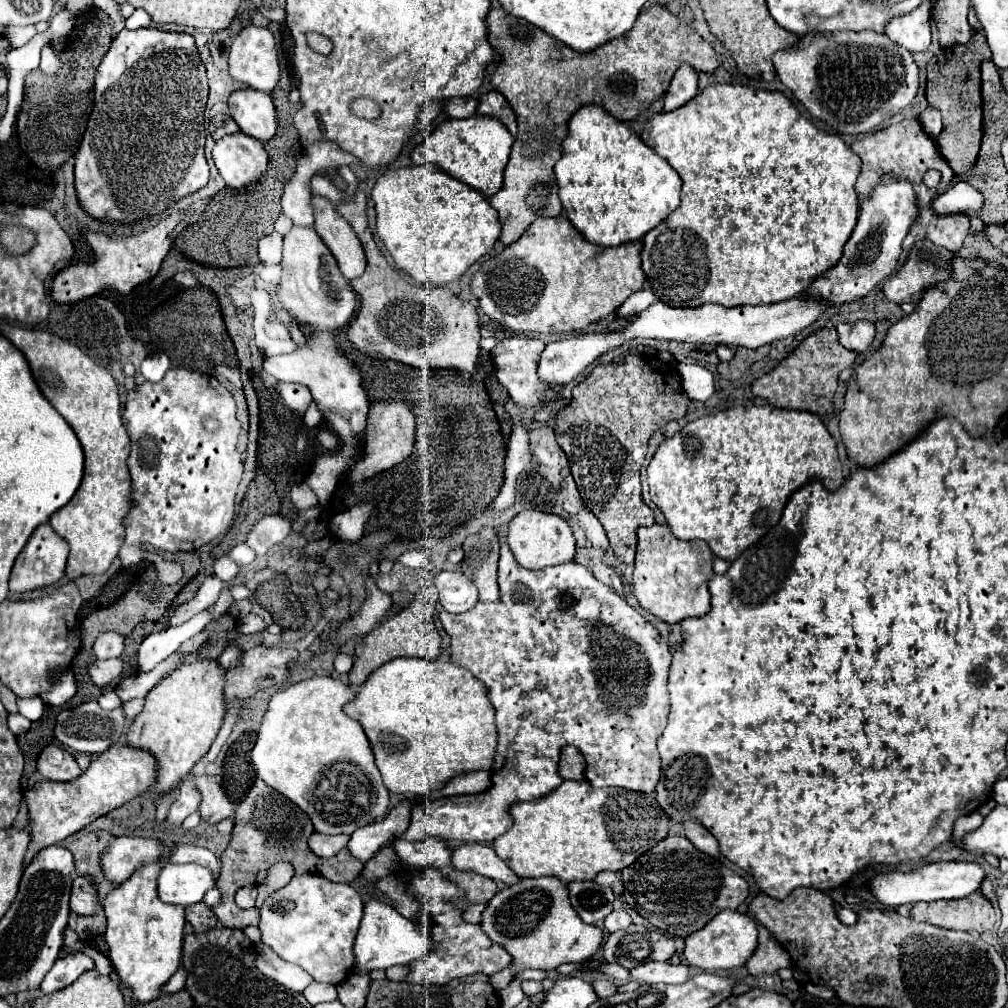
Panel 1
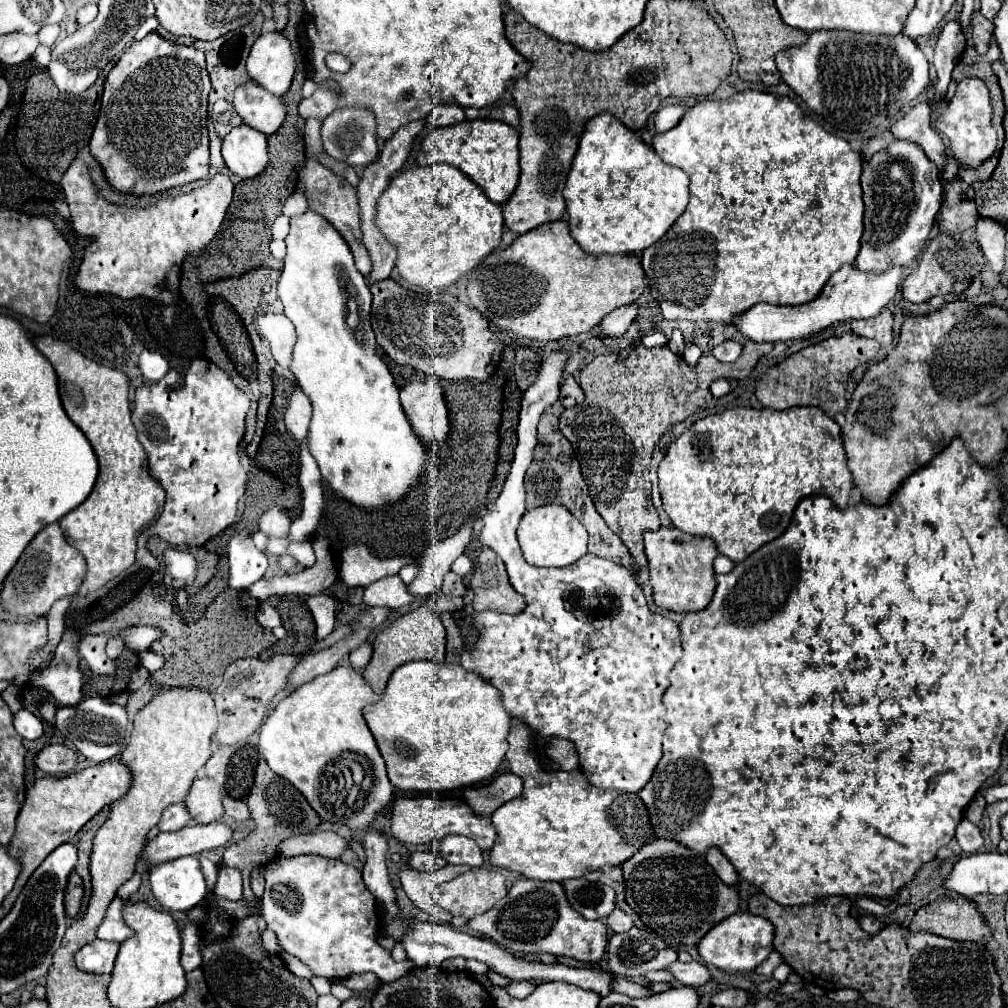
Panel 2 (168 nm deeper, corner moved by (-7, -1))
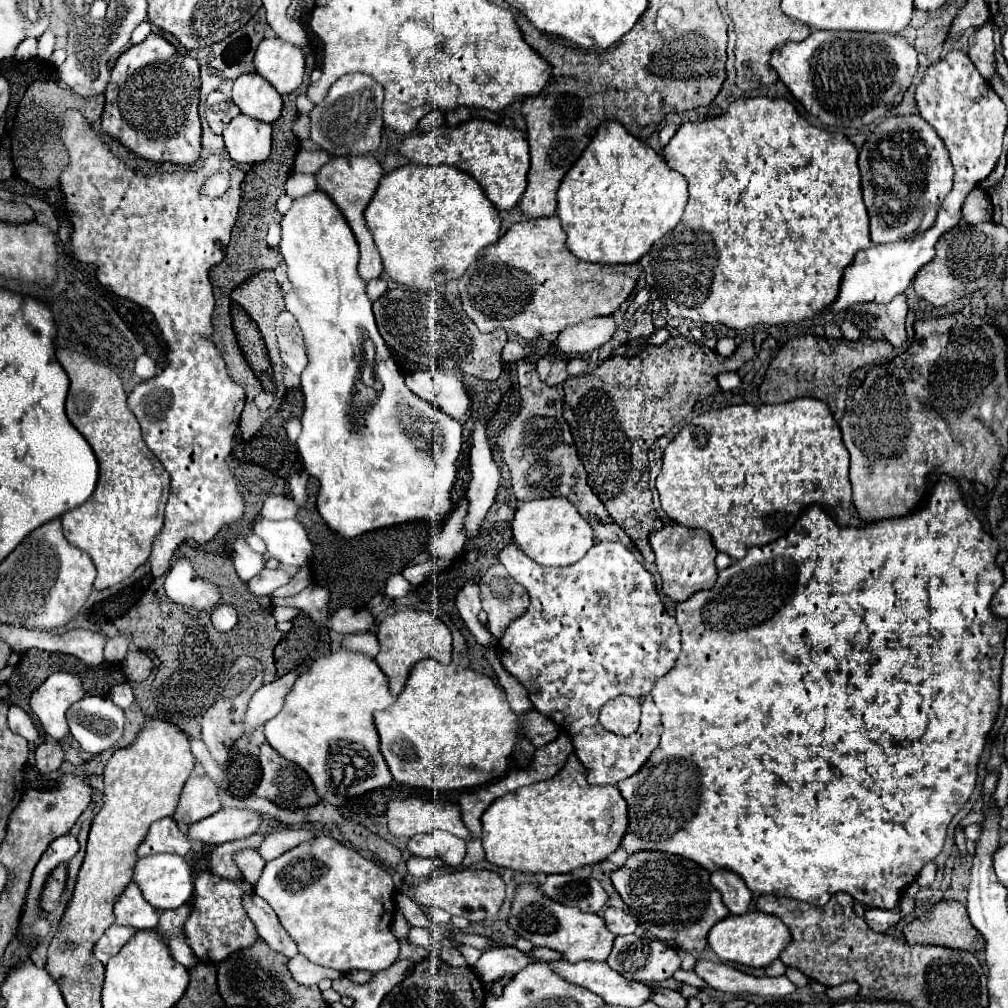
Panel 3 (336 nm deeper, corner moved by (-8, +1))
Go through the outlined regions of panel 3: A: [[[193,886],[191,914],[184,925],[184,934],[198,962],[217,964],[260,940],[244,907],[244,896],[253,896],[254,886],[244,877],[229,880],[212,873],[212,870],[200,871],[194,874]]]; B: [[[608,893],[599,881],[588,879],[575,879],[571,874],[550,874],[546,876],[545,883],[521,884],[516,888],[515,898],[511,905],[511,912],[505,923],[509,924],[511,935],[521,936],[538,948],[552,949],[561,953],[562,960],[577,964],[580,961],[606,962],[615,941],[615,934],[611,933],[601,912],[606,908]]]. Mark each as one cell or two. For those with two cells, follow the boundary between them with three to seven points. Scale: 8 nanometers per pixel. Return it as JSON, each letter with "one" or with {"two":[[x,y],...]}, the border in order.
{"A":"one","B":{"two":[[537,885],[544,894],[556,902],[574,906],[583,911],[600,913]]}}

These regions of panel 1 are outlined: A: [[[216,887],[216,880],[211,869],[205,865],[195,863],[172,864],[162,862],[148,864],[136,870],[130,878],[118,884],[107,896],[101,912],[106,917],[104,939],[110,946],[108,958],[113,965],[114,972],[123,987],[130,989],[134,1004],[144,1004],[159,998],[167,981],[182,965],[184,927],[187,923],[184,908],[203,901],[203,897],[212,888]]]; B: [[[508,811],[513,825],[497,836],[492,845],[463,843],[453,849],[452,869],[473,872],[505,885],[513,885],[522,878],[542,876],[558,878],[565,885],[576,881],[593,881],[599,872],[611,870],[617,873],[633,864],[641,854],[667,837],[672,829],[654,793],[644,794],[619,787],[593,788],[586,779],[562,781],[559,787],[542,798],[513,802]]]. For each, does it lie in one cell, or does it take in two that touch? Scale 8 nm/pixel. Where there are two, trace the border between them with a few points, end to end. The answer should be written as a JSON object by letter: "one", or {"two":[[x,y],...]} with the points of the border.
{"A":{"two":[[164,862],[157,872],[156,894],[165,903],[182,905],[184,907]]},"B":{"two":[[492,845],[496,855],[519,879]]}}

